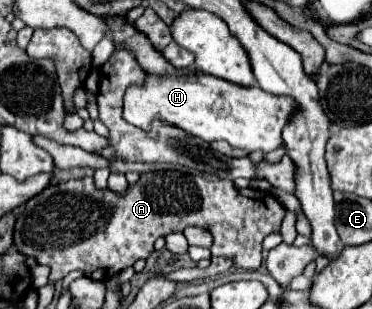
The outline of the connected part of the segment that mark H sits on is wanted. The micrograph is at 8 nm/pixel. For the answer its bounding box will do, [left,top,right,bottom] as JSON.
[123,73,297,151]

